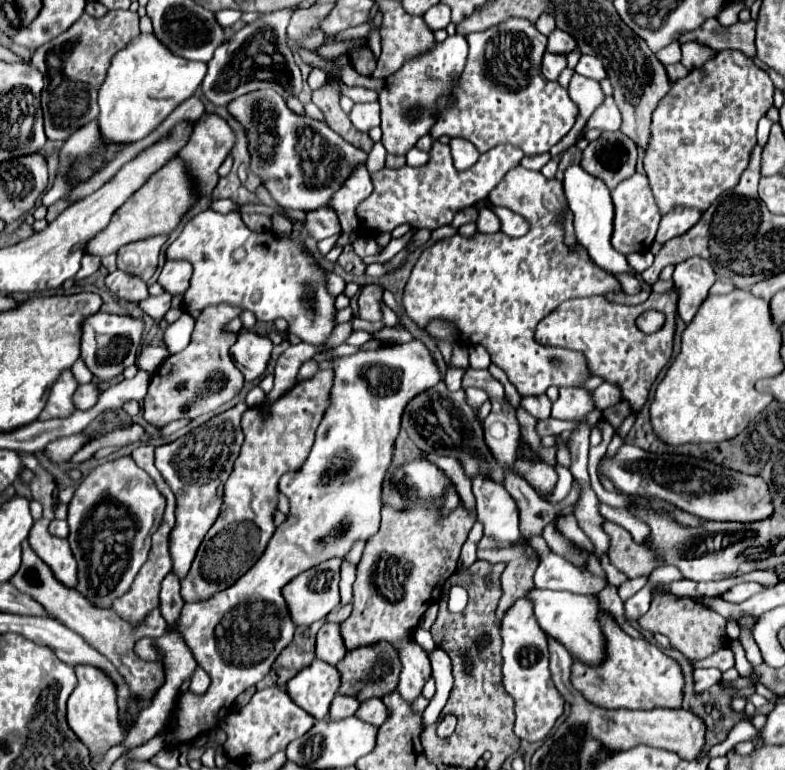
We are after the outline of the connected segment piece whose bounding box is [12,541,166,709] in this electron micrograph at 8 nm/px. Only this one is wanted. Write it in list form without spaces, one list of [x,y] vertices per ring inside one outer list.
[[[28,541],[22,543],[22,565],[20,565],[18,573],[14,575],[12,585],[22,593],[30,593],[30,597],[40,601],[40,605],[44,605],[44,609],[50,615],[54,615],[58,621],[62,621],[68,629],[72,629],[80,637],[84,637],[84,641],[88,645],[92,645],[96,651],[106,655],[112,661],[112,665],[118,669],[118,673],[122,673],[122,677],[126,677],[126,683],[130,685],[132,693],[136,693],[138,709],[144,709],[154,699],[156,691],[164,685],[164,669],[156,661],[140,659],[134,653],[134,645],[144,637],[158,637],[158,635],[166,633],[166,621],[160,615],[160,609],[152,609],[138,627],[132,627],[118,613],[114,613],[114,609],[100,609],[100,607],[92,605],[90,601],[86,601],[86,597],[82,597],[78,591],[58,585],[58,581],[54,581],[54,575],[50,573],[50,569],[46,569],[44,561],[32,551]]]

